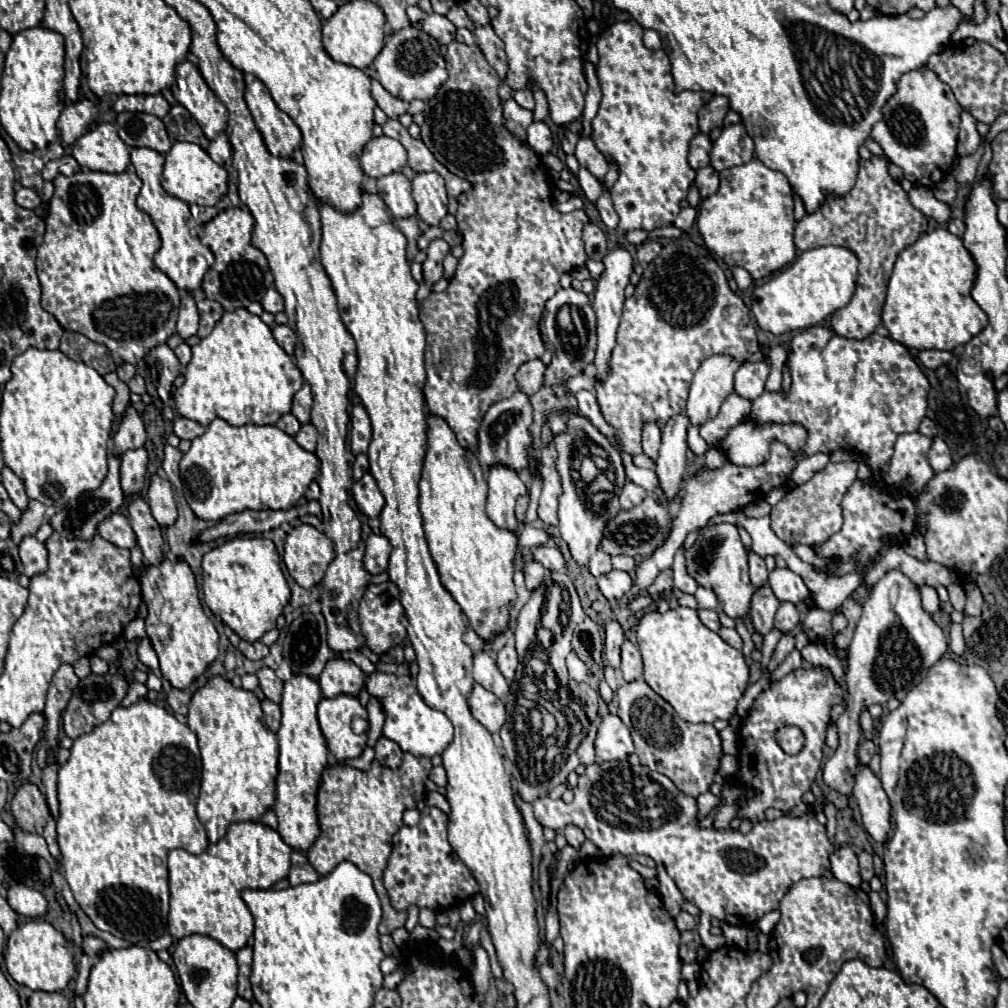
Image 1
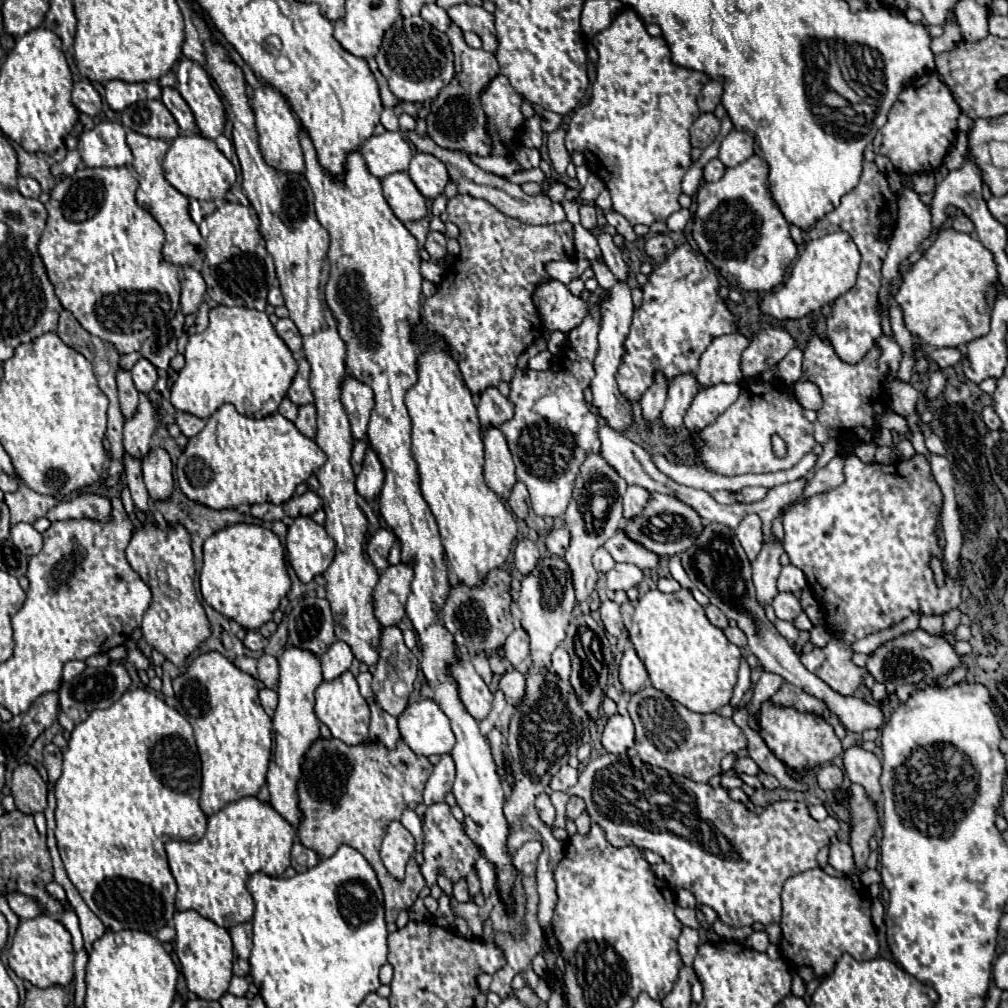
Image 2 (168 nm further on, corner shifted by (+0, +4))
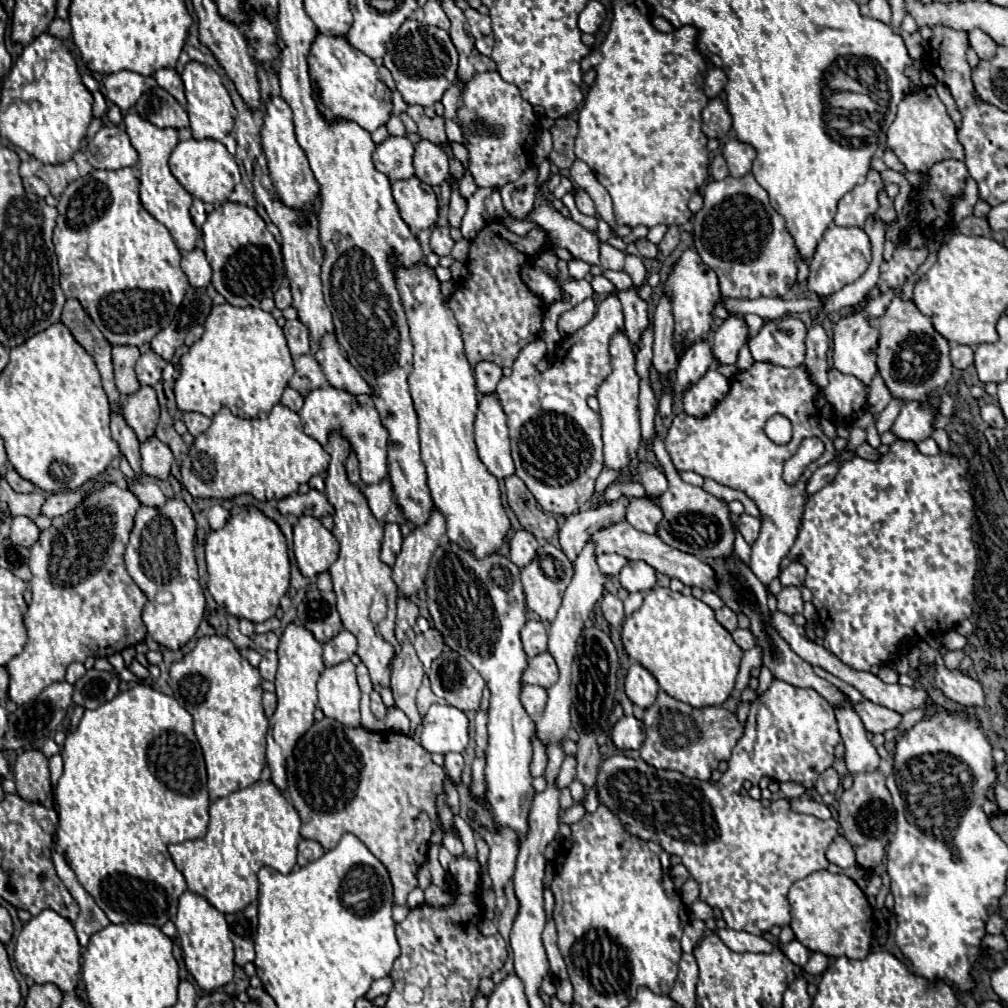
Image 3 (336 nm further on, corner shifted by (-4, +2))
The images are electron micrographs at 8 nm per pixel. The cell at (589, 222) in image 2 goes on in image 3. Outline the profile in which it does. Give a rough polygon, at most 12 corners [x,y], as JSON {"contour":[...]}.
{"contour":[[572,188],[576,208],[582,214],[596,216],[590,198],[584,190]]}

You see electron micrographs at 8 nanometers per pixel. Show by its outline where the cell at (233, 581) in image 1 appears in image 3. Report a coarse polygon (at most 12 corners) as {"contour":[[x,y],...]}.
{"contour":[[256,506],[206,538],[208,590],[264,622],[288,590],[278,524]]}

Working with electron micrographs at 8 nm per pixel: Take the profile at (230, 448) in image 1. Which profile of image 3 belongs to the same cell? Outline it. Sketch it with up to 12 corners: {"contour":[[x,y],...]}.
{"contour":[[222,408],[192,444],[192,496],[282,500],[330,456],[300,416]]}

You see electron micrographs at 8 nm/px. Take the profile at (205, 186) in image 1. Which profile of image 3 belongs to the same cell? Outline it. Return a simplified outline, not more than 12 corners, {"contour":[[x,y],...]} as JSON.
{"contour":[[190,138],[170,170],[194,198],[226,202],[240,182],[218,140]]}

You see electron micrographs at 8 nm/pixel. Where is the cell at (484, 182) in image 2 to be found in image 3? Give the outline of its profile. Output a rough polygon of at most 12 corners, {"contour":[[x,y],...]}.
{"contour":[[550,204],[530,212],[574,258],[600,264],[600,240]]}

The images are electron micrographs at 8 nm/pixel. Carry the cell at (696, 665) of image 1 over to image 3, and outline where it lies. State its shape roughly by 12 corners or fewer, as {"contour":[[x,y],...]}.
{"contour":[[660,586],[622,644],[666,694],[722,706],[742,648],[694,596]]}

